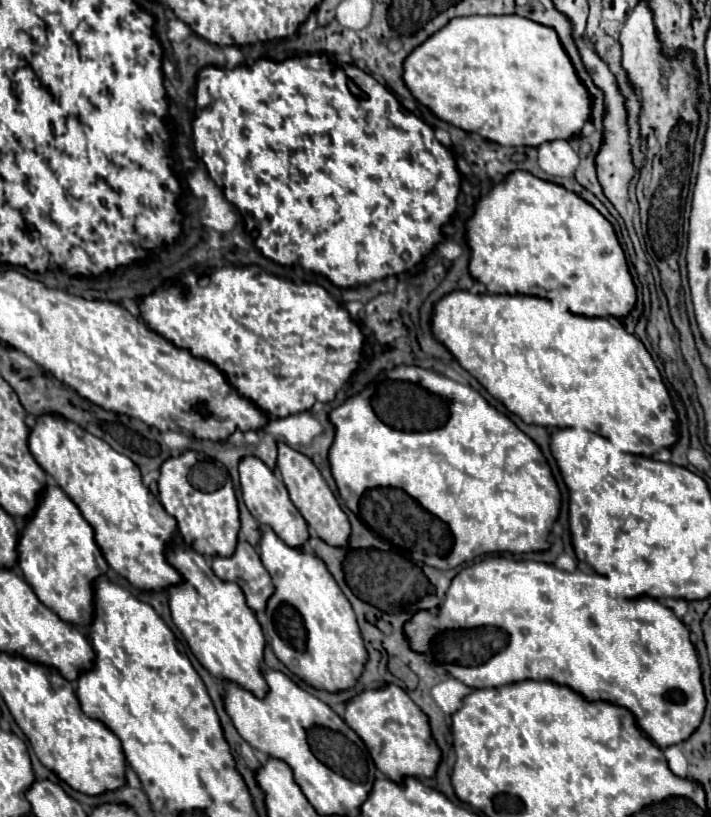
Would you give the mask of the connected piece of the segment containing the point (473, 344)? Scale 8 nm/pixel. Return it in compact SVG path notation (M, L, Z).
M456 290L434 306L432 332L494 398L526 424L558 428L557 432L568 428L592 432L608 438L618 450L638 456L656 454L678 442L674 428L678 414L650 352L636 336L614 328L604 318L576 316L536 296L480 296Z

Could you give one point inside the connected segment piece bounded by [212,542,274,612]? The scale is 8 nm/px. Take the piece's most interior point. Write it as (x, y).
(244, 567)

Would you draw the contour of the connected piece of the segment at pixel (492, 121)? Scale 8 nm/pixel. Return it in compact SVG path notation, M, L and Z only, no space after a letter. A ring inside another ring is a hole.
M462 16L450 20L406 58L406 86L440 120L502 146L540 146L580 134L592 116L592 96L578 78L554 28L522 16Z

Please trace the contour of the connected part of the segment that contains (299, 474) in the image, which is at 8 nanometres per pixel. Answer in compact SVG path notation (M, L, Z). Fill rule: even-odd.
M278 444L278 470L282 472L284 484L290 492L290 500L300 510L300 514L306 518L310 528L316 530L316 534L330 546L344 548L350 538L350 520L346 512L340 508L334 492L324 482L318 468L312 464L312 460L298 450L290 448L288 444Z

